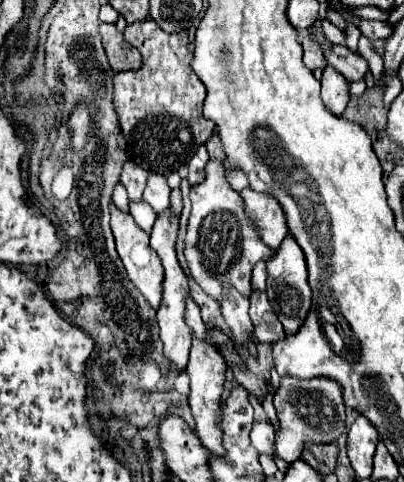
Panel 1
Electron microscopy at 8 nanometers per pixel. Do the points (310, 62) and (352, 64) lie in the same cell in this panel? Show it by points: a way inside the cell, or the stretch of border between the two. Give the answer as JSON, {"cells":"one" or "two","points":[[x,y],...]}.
{"cells":"two","points":[[311,29],[314,43],[318,44],[322,48],[326,61],[326,67]]}

